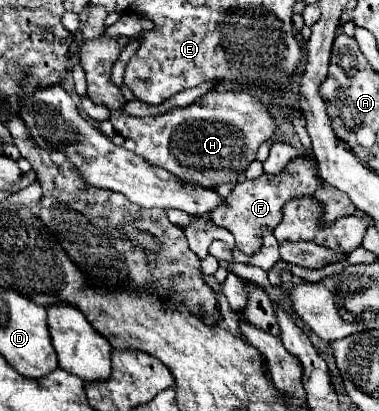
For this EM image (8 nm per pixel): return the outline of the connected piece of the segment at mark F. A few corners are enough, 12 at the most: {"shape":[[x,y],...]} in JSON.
{"shape":[[308,157],[238,183],[208,219],[254,255],[290,199],[322,203],[318,225],[354,215]]}

